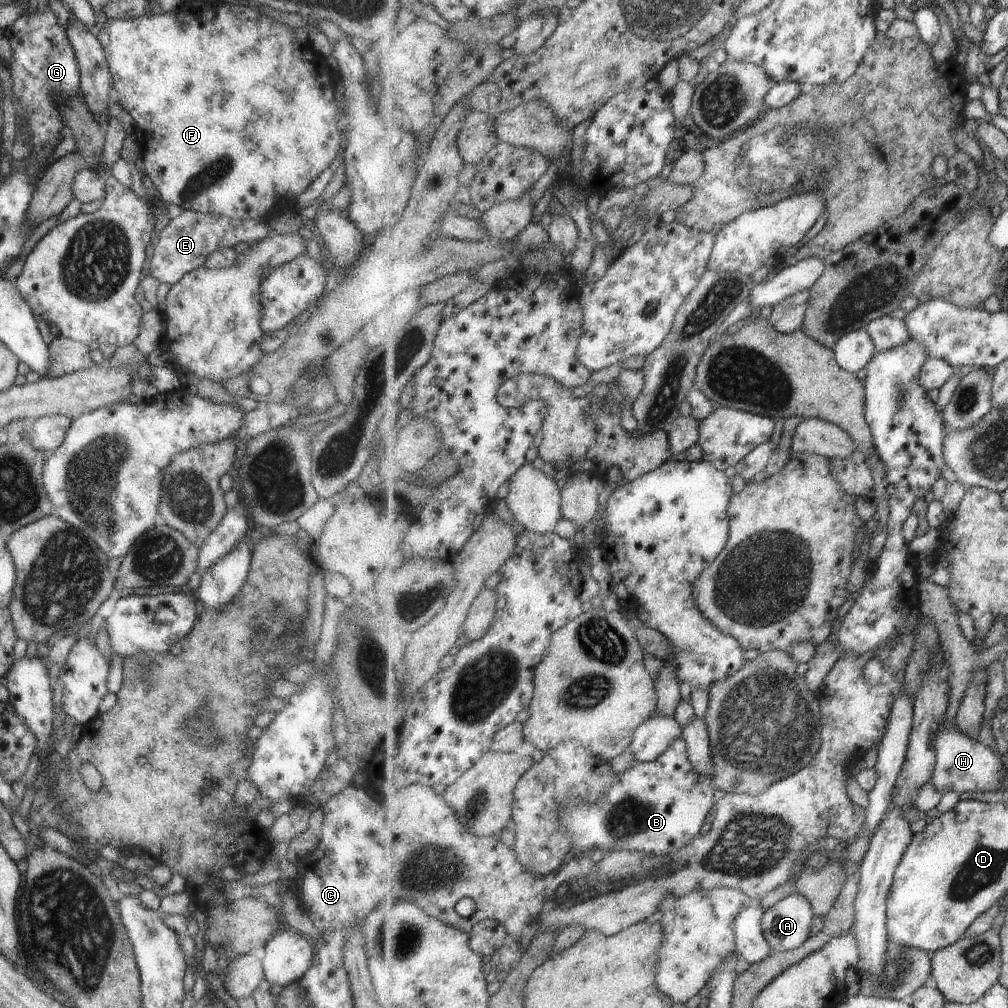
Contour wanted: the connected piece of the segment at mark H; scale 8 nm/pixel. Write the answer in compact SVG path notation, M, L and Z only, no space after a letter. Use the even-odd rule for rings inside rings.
M942 723L936 739L936 752L938 754L934 778L931 782L942 794L956 792L995 792L1003 786L1007 778L1007 768L993 748L985 741L979 742L969 735L962 733L955 725Z

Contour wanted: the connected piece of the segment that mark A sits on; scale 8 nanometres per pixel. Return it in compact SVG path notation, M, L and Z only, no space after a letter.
M795 892L763 912L762 932L773 951L798 949L811 938L814 909Z

